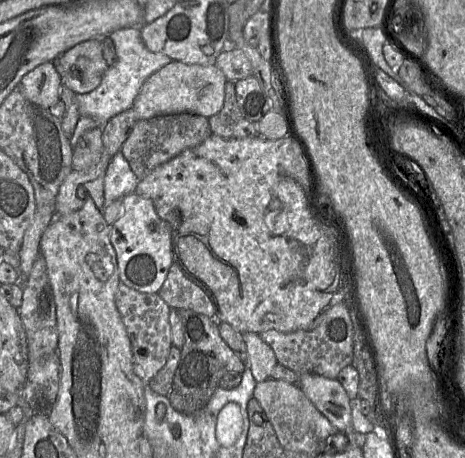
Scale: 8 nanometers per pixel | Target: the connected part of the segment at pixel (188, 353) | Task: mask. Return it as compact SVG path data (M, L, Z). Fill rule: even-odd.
M189 309L176 311L182 324L184 344L180 349L180 361L168 398L176 411L184 415L194 416L207 406L225 373L242 374L246 365L222 339L216 320Z

